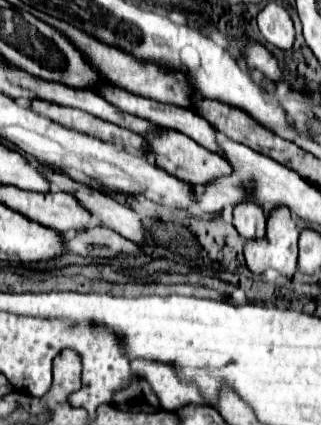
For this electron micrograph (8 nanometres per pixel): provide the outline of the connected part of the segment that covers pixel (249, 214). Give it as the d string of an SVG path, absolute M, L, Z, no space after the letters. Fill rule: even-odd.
M252 201L242 203L234 211L234 227L244 239L264 239L266 231L266 217L260 207L256 207Z

